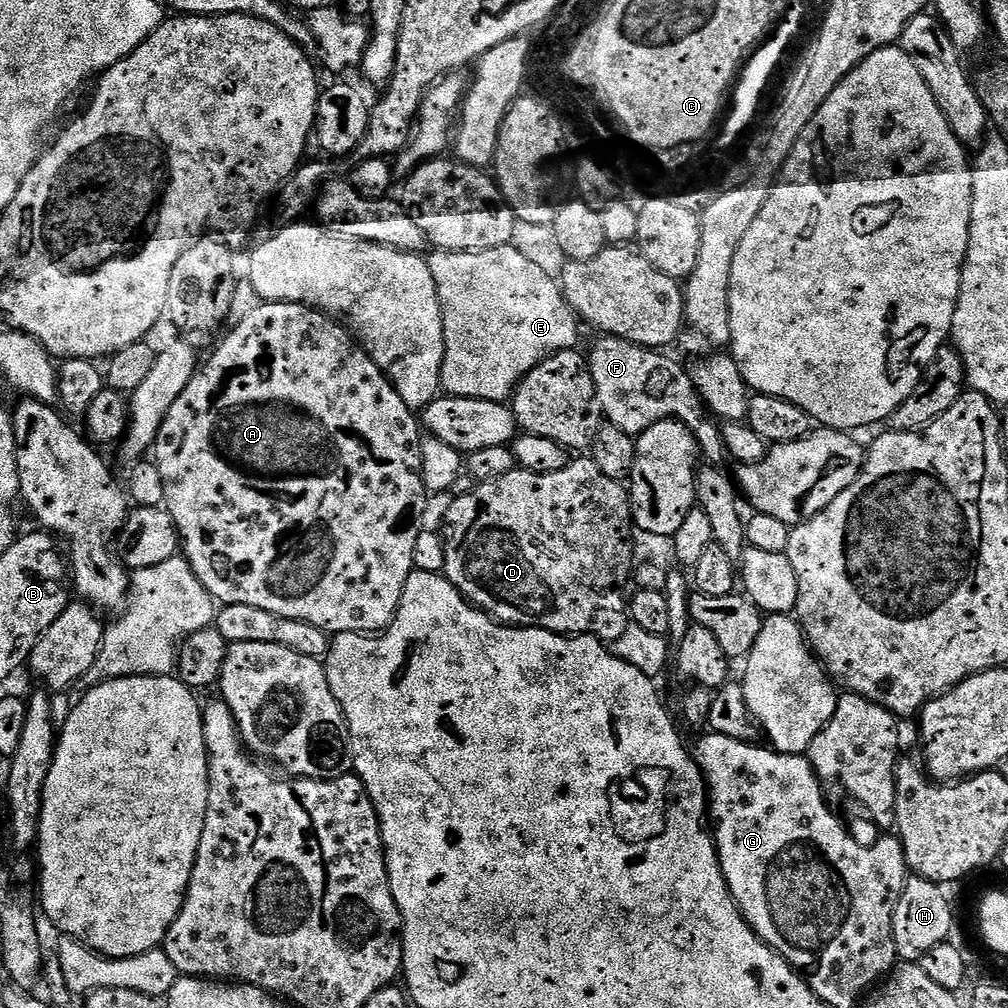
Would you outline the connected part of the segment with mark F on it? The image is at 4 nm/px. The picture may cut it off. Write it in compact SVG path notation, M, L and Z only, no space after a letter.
M617 336L600 338L592 348L592 356L590 352L590 367L605 421L618 426L618 430L626 430L626 434L637 437L650 426L654 426L654 422L680 420L696 435L696 443L700 445L703 459L708 459L705 461L712 466L723 465L723 460L727 461L730 455L720 433L721 425L713 419L704 401L700 399L700 393L694 386L689 369L685 365L683 368L678 361L664 355L668 354L660 350L642 348L638 344L631 344L628 340L620 340Z

